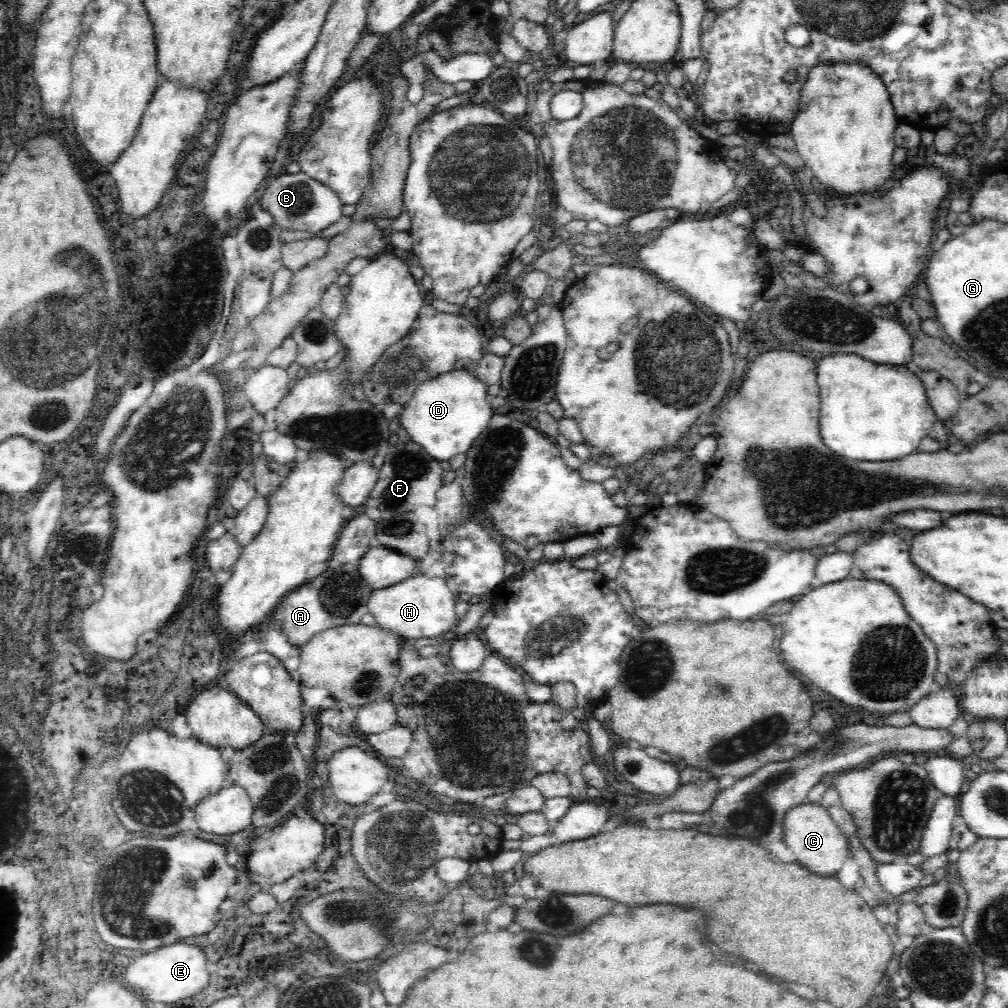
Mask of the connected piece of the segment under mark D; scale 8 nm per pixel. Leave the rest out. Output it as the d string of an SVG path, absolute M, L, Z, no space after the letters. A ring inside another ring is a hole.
M454 371L422 382L410 400L403 405L399 423L410 436L438 462L470 450L474 438L486 430L493 413L488 401L487 386L474 377L474 372Z

